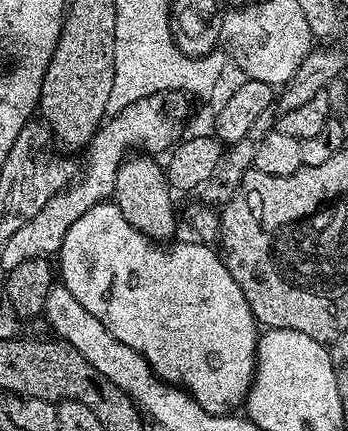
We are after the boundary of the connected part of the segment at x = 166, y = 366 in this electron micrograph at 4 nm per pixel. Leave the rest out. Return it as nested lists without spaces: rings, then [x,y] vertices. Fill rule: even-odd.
[[[114,202],[98,203],[92,209],[88,209],[84,217],[78,218],[64,237],[62,249],[56,256],[57,266],[62,266],[60,283],[68,289],[68,293],[72,293],[72,297],[76,297],[76,301],[80,301],[80,305],[84,305],[84,309],[88,309],[88,313],[92,313],[92,317],[96,317],[96,321],[100,321],[100,325],[104,325],[104,329],[108,329],[108,333],[112,333],[112,337],[116,337],[116,341],[122,341],[124,345],[128,345],[128,349],[136,349],[136,353],[143,355],[159,379],[165,383],[180,385],[181,389],[196,400],[207,414],[224,415],[241,408],[245,404],[247,393],[250,392],[250,385],[254,381],[254,359],[258,355],[260,324],[255,319],[248,301],[244,301],[244,293],[240,293],[240,285],[236,285],[232,273],[228,273],[221,254],[213,246],[201,241],[178,242],[163,245],[161,242],[149,239],[147,235],[140,233],[140,229],[128,225],[124,213],[120,213],[120,209]]]

